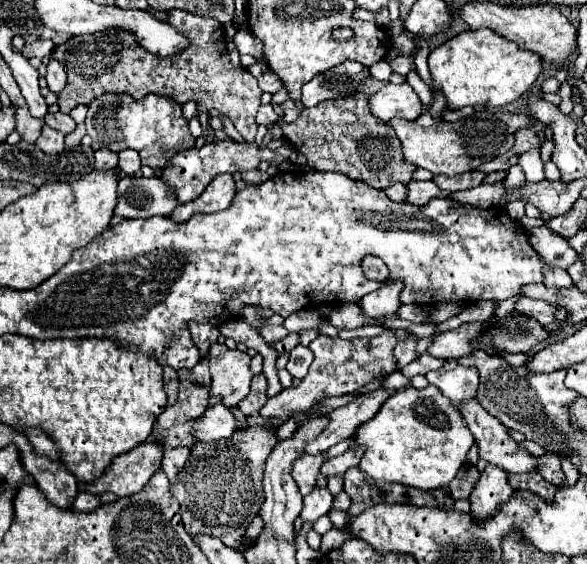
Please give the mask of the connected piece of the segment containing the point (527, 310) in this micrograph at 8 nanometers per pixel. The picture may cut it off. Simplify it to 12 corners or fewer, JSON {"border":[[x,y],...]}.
{"border":[[522,297],[514,313],[554,323],[556,309],[540,299]]}

